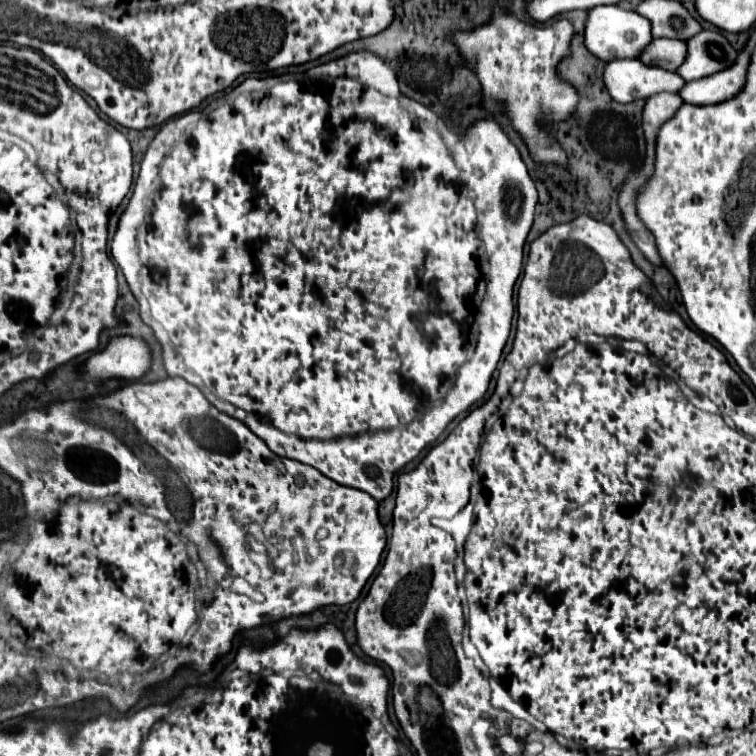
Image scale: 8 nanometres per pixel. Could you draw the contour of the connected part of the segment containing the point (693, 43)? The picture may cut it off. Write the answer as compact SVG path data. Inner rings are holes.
M704 30L688 42L688 58L678 74L686 82L700 80L734 66L736 60L738 50L722 34Z

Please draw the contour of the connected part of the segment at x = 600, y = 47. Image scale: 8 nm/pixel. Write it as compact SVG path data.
M598 6L588 10L588 20L586 20L586 48L594 56L598 56L604 62L612 60L638 60L638 56L652 44L652 24L638 12L626 12L620 6Z

